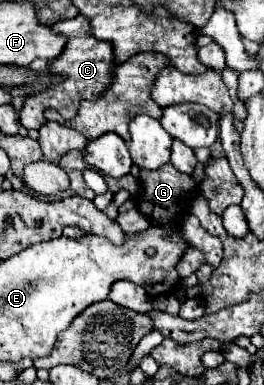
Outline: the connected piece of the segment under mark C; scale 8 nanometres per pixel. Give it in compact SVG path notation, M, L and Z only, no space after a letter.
M76 16L72 20L56 22L52 26L52 30L56 34L64 34L68 38L62 54L58 58L54 58L48 66L50 76L62 76L62 80L58 84L50 84L46 90L28 94L24 98L24 104L22 104L22 110L20 110L20 120L22 120L24 128L40 128L44 124L44 110L48 110L48 108L60 112L62 118L72 120L78 112L78 106L80 106L82 98L84 100L94 100L110 84L110 74L112 74L112 68L114 68L112 46L110 46L110 42L100 42L92 36L90 24L84 16Z

